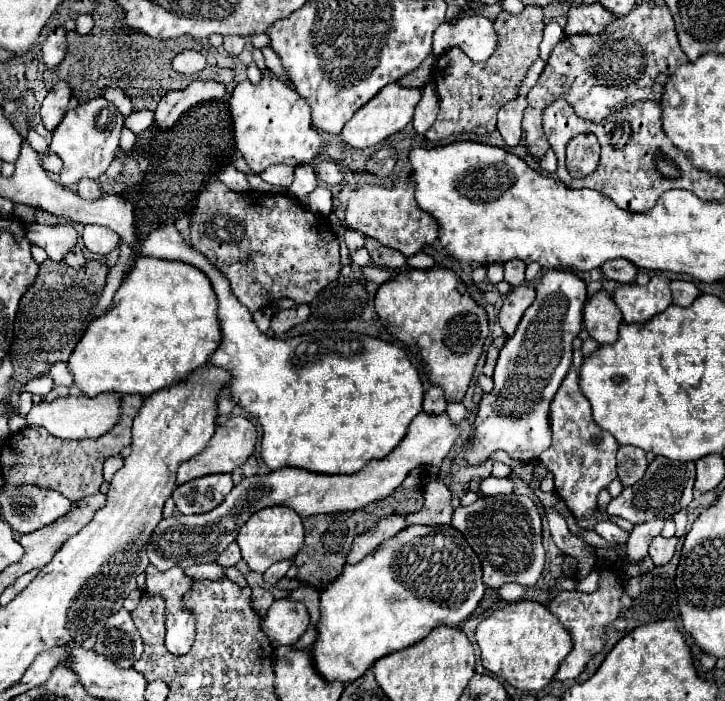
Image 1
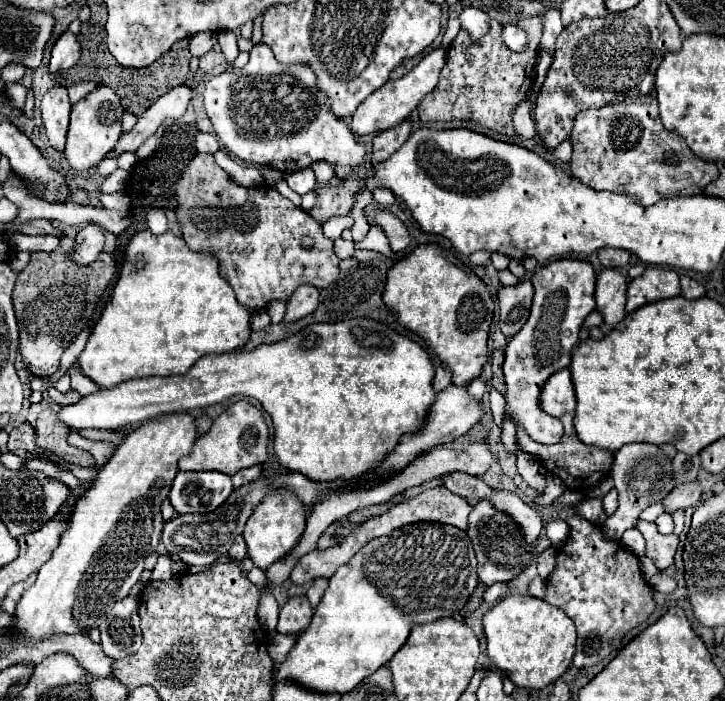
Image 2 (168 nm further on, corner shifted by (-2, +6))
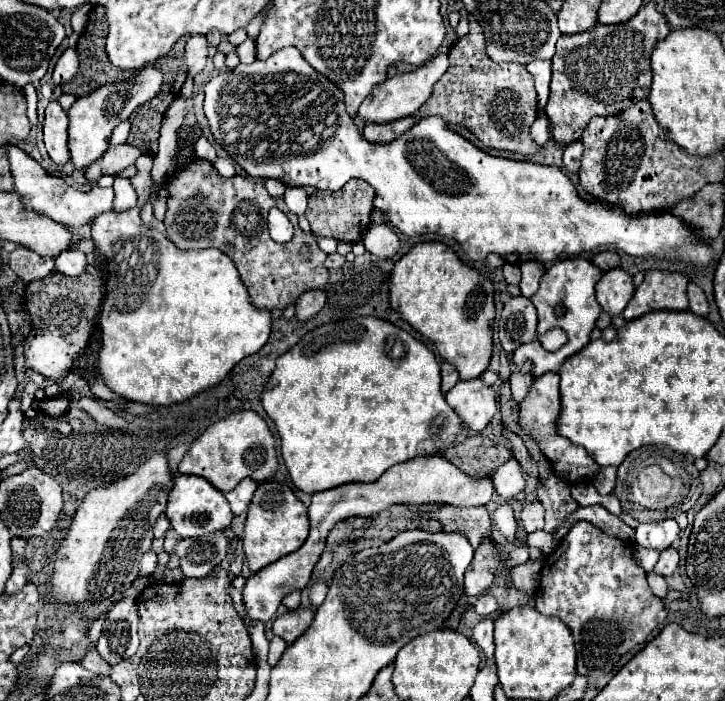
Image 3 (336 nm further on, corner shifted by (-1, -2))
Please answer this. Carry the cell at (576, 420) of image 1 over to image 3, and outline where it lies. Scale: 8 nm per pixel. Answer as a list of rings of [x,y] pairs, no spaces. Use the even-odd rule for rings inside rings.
[[[549,373],[543,375],[541,379],[535,379],[529,387],[529,393],[525,397],[525,401],[519,405],[519,427],[525,435],[529,435],[541,449],[541,453],[553,463],[553,471],[567,483],[583,483],[583,481],[591,481],[597,471],[599,465],[587,455],[587,451],[579,445],[573,445],[567,437],[559,435],[557,431],[557,421],[561,415],[561,395],[559,395],[559,375],[557,373]]]

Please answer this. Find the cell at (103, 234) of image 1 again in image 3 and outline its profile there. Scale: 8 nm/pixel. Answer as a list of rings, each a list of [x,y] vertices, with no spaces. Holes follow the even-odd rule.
[[[71,247],[69,251],[63,251],[57,259],[55,259],[55,269],[69,275],[69,277],[77,277],[85,271],[87,267],[87,255],[83,251],[79,251],[77,247]]]

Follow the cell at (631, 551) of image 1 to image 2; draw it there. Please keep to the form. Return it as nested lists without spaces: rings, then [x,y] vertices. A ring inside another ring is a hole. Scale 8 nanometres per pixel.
[[[690,481],[690,483],[684,483],[682,487],[676,487],[672,493],[668,493],[662,503],[666,507],[666,513],[674,513],[678,509],[688,509],[688,507],[696,505],[700,495],[702,495],[700,483]]]

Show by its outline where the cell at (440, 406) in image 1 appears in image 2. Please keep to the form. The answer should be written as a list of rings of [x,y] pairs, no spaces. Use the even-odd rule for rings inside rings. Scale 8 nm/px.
[[[440,365],[436,369],[436,377],[434,377],[434,391],[440,393],[442,389],[446,389],[452,383],[452,371],[448,369],[448,365]]]

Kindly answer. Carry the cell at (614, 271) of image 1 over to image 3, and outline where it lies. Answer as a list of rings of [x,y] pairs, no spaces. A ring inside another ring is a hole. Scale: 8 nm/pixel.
[[[607,249],[607,251],[601,251],[601,253],[597,253],[595,257],[593,257],[593,263],[601,269],[601,271],[609,271],[609,269],[615,269],[615,267],[619,267],[619,263],[621,263],[621,257],[619,257],[619,253],[617,251],[611,251],[611,249]]]

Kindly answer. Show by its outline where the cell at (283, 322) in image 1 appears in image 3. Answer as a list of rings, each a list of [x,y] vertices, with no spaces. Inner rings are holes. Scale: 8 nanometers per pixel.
[[[305,291],[295,303],[295,319],[309,321],[313,315],[317,315],[323,309],[323,305],[325,305],[323,291]]]

